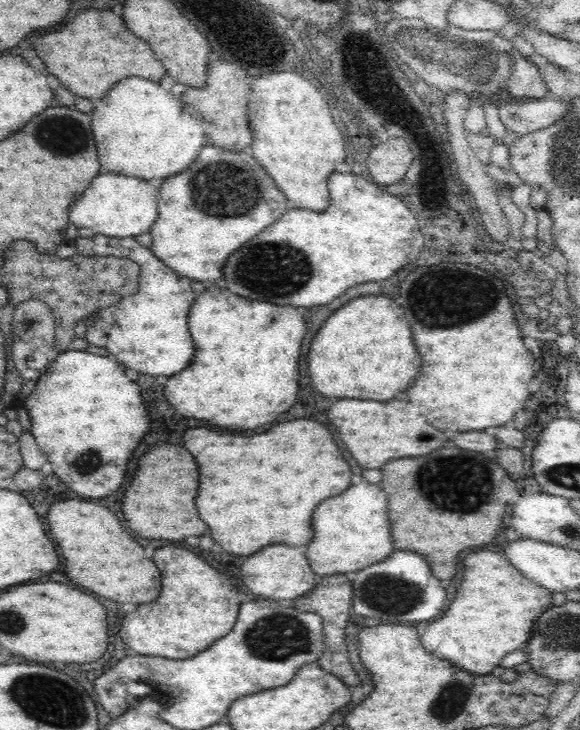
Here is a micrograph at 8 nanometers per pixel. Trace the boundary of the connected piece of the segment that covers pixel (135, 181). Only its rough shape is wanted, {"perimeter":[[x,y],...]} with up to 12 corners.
{"perimeter":[[108,172],[70,208],[70,222],[109,237],[149,232],[159,190]]}

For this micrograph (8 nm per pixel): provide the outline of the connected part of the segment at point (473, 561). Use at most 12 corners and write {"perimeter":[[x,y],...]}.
{"perimeter":[[490,550],[464,560],[422,646],[484,676],[524,649],[551,591]]}

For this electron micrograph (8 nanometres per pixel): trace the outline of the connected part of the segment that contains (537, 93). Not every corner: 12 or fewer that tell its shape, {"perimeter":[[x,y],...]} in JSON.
{"perimeter":[[520,53],[506,96],[515,100],[552,97],[540,71]]}

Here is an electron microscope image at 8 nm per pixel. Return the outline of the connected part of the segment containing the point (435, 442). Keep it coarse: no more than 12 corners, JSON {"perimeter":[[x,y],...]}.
{"perimeter":[[338,400],[328,418],[362,468],[450,444],[404,400]]}

